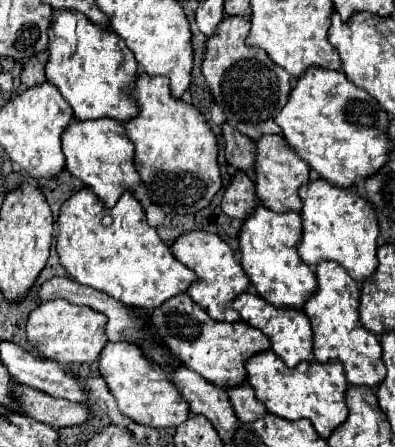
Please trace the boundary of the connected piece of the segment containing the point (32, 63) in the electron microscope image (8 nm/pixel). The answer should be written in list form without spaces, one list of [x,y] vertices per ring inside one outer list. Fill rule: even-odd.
[[[42,51],[38,53],[38,57],[32,57],[24,69],[22,69],[22,83],[26,87],[36,87],[36,85],[42,85],[46,81],[46,75],[44,75],[44,67],[48,63],[48,51]]]

